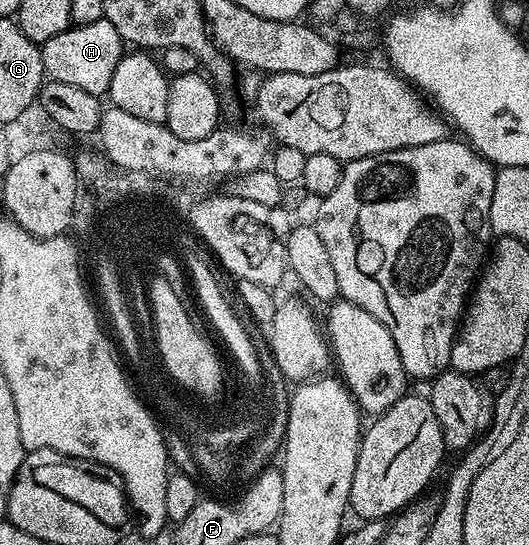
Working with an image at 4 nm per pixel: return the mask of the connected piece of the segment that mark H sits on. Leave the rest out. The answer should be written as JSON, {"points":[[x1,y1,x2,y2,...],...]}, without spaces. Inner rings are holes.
{"points":[[104,17,97,20,97,24,72,25,70,30,61,32,61,36,53,36,53,40,41,43,43,72,50,81,73,84,73,88,82,88,84,92,100,96,110,91,113,72,117,72,117,64,124,53,123,38]]}

